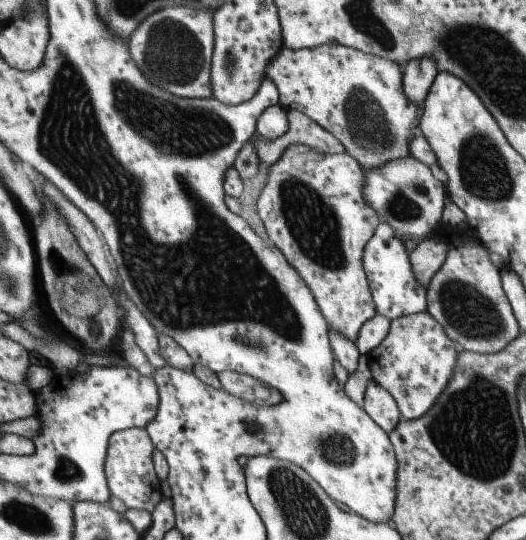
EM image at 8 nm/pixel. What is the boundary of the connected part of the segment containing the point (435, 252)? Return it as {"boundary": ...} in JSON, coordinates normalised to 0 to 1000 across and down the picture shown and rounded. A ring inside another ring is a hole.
{"boundary":[[[812,441],[798,452],[785,452],[781,489],[789,496],[789,511],[800,530],[816,533],[823,513],[850,485],[854,456],[829,441]]]}

